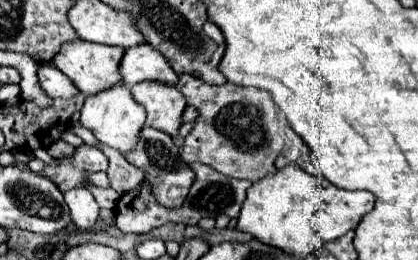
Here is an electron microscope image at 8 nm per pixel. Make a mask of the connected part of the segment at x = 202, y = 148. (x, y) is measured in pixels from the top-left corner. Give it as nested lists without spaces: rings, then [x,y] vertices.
[[[180,73],[178,81],[174,85],[192,107],[198,109],[198,117],[194,121],[192,131],[184,139],[184,145],[180,147],[180,157],[186,163],[204,163],[210,165],[212,169],[220,171],[226,177],[236,177],[236,179],[248,179],[248,181],[258,181],[260,177],[276,171],[274,159],[284,151],[286,141],[280,135],[280,125],[278,125],[278,109],[274,101],[264,93],[262,89],[256,87],[240,87],[234,83],[224,83],[224,85],[208,85],[188,73]]]

